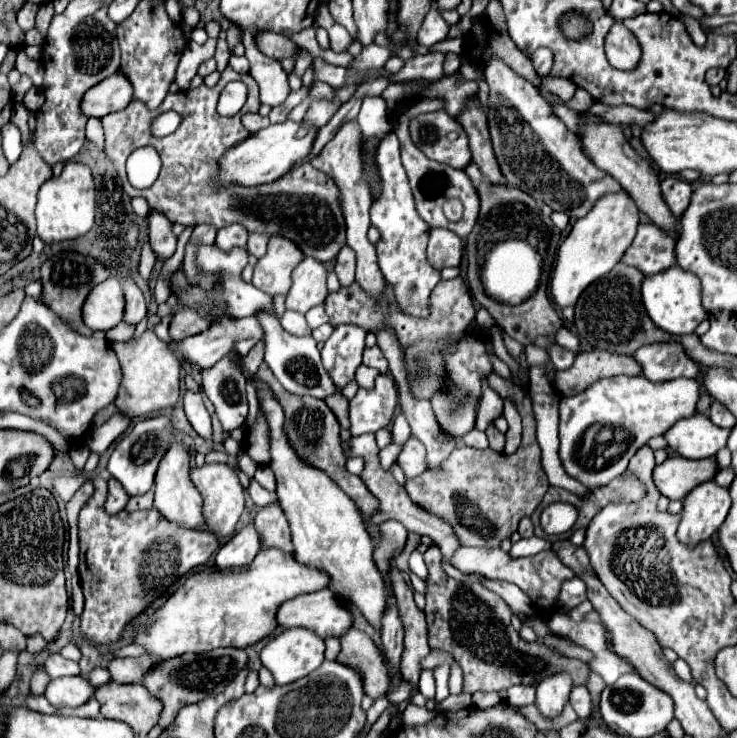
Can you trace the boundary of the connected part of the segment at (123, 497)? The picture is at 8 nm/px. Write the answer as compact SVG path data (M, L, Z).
M109 479L109 495L107 495L107 501L105 501L105 513L123 511L127 501L129 501L129 495L121 487L121 483L117 479Z

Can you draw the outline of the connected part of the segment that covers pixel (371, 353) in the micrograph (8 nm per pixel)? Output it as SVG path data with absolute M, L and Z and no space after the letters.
M377 345L371 347L371 349L365 349L365 353L363 353L363 365L377 369L381 375L387 375L387 373L389 373L389 367L387 367L385 355L381 353L381 349L379 349Z

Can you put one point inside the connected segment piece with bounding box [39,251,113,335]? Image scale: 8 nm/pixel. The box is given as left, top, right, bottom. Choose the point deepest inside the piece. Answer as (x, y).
(68, 277)

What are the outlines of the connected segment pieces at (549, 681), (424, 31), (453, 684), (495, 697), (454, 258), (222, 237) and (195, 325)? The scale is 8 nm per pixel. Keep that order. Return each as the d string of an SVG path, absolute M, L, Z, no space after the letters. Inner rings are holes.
M553 673L537 683L537 701L535 705L545 717L561 715L569 693L573 689L573 679L569 673Z
M431 7L431 11L425 15L423 19L423 25L419 29L419 35L417 35L417 41L419 45L425 45L425 47L433 47L435 43L447 39L447 33L449 33L449 25L445 23L445 19L441 17L439 9L437 7Z
M454 662L451 665L451 675L449 675L449 689L451 693L461 693L461 687L463 687L463 671L457 662Z
M475 692L472 695L471 705L480 709L492 707L501 701L498 692Z
M443 227L431 229L427 259L435 269L459 267L461 249L463 249L463 241L461 241L461 237L457 237L457 233L443 229Z
M237 223L229 225L225 229L219 229L215 245L221 251L229 251L229 249L235 249L235 247L247 249L247 229L241 227L241 225L237 225Z
M179 309L169 325L169 335L179 341L181 337L189 337L189 335L197 335L201 331L205 331L211 323L203 317L199 317L195 311L191 309Z

